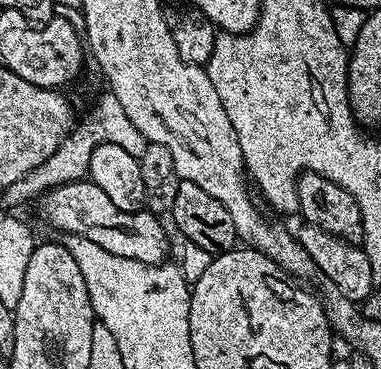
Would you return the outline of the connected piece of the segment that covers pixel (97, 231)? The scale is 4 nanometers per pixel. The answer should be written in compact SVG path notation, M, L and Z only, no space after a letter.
M86 178L72 180L69 184L61 184L51 188L40 197L41 216L53 228L58 228L61 234L82 236L87 242L95 242L95 246L103 246L116 256L131 258L144 264L164 264L169 252L169 240L165 237L162 221L148 210L139 212L124 212Z

